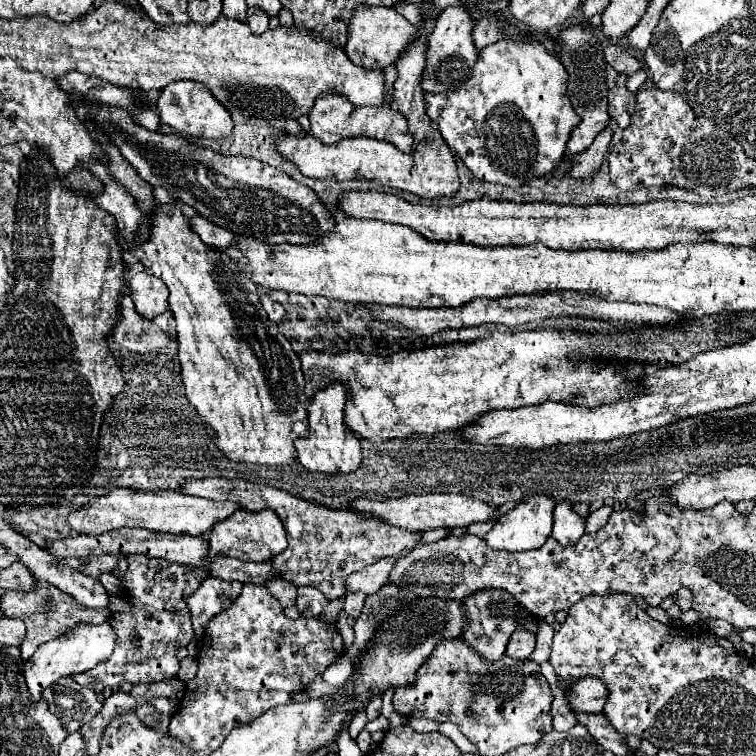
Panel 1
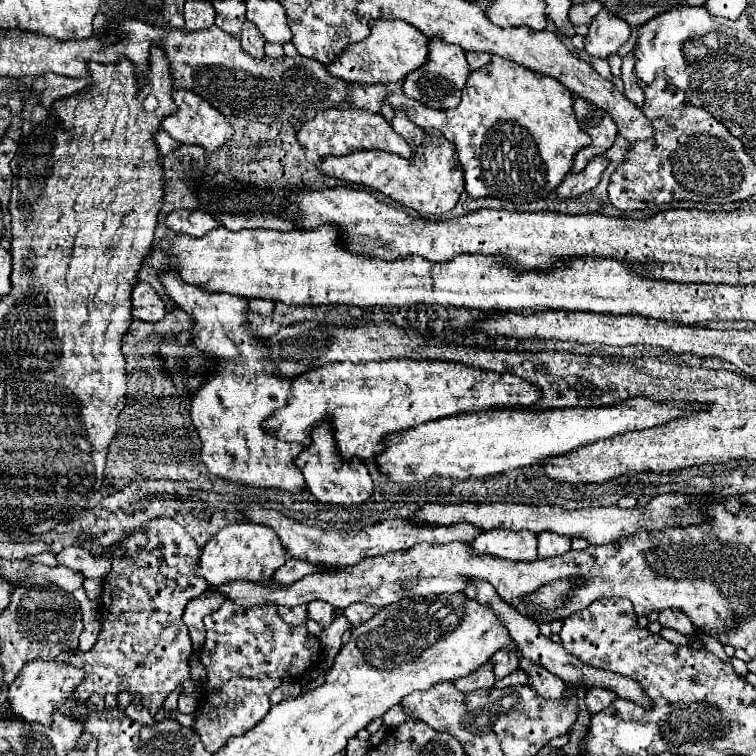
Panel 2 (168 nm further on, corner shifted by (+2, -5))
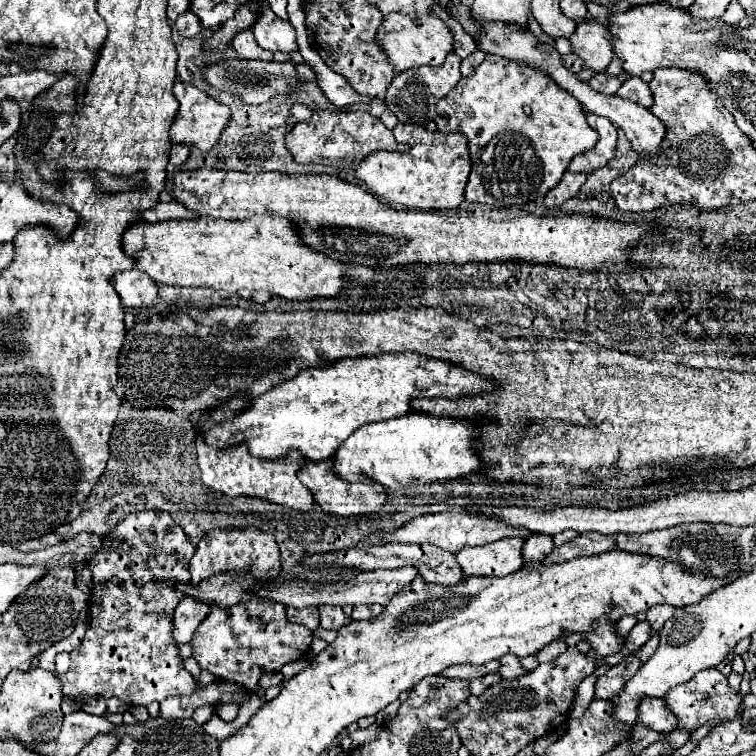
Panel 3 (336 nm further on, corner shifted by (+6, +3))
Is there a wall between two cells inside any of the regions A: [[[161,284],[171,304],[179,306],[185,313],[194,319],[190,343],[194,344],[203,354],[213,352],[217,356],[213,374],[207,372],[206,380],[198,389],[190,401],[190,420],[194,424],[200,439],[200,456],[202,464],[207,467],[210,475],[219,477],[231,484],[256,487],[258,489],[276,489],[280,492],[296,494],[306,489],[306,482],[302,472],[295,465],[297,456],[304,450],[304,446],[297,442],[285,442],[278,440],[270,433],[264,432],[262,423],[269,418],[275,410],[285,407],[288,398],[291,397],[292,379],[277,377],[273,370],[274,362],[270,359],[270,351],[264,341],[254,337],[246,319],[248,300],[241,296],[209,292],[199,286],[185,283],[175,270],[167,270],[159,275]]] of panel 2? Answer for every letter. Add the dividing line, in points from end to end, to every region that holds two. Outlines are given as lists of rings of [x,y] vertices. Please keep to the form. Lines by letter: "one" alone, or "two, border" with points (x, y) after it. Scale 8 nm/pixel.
A: one

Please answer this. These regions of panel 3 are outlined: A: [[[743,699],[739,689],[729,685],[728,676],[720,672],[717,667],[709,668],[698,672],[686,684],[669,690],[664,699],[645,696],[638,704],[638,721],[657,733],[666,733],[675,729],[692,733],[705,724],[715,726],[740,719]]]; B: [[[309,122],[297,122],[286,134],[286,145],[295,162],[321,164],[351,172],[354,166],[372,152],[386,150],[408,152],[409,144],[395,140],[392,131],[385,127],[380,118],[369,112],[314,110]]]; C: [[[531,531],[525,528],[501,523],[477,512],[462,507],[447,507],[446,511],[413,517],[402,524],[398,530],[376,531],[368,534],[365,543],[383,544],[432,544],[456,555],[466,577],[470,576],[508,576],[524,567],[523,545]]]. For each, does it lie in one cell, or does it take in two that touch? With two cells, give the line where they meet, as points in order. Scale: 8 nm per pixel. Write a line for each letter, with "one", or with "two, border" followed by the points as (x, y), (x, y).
A: two, border (664, 699), (666, 709), (675, 720), (674, 726), (676, 728)
B: one
C: two, border (524, 539), (519, 536), (506, 536), (482, 545), (465, 546), (456, 555)

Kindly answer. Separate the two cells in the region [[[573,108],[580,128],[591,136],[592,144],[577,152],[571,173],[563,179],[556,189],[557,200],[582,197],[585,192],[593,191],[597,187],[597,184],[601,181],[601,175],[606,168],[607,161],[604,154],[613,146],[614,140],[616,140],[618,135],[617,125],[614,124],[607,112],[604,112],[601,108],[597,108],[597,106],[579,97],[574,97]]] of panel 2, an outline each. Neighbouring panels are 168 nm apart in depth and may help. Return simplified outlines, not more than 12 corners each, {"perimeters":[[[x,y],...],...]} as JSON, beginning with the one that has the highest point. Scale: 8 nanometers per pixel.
{"perimeters":[[[574,97],[580,128],[592,144],[579,150],[571,173],[613,146],[618,128],[607,112]],[[596,156],[556,189],[557,200],[582,197],[601,181],[605,156]]]}

